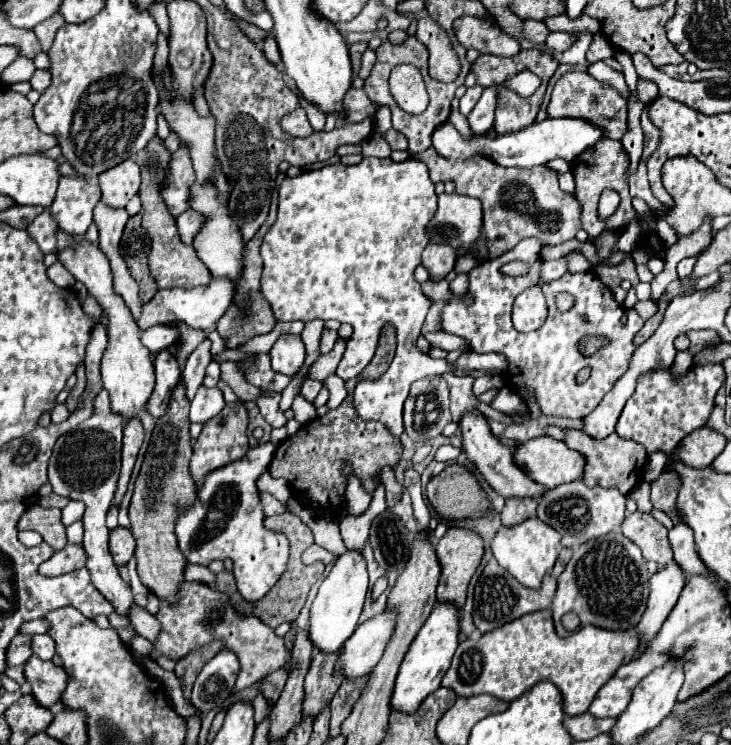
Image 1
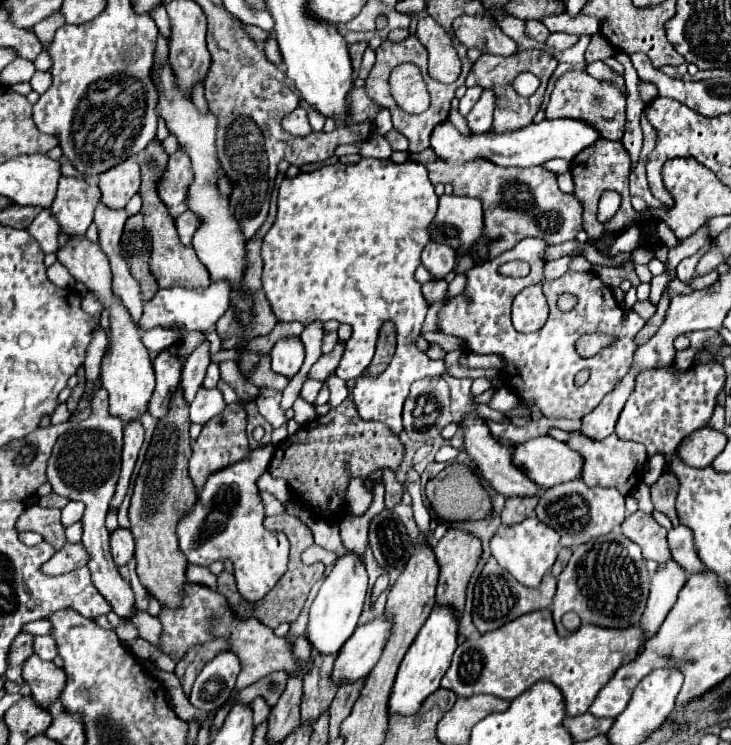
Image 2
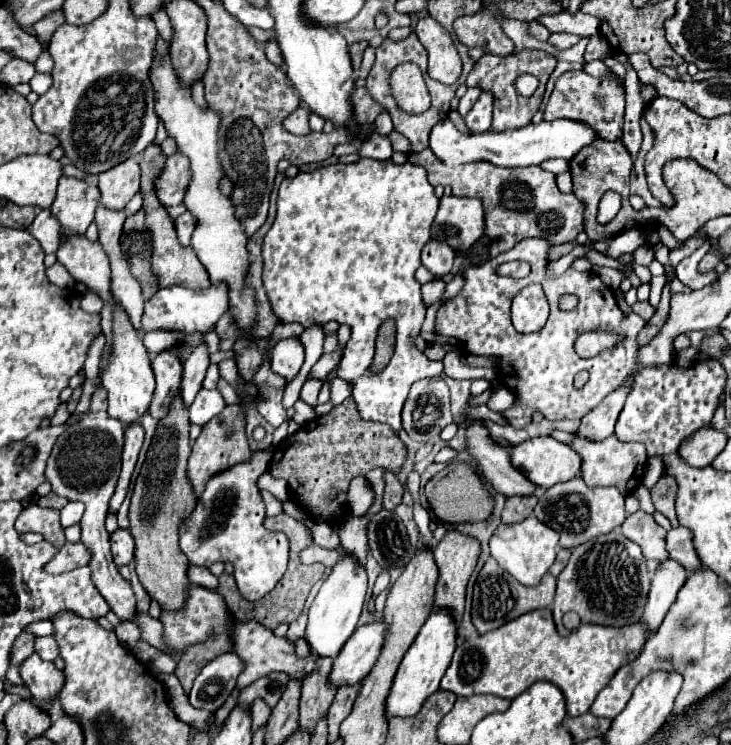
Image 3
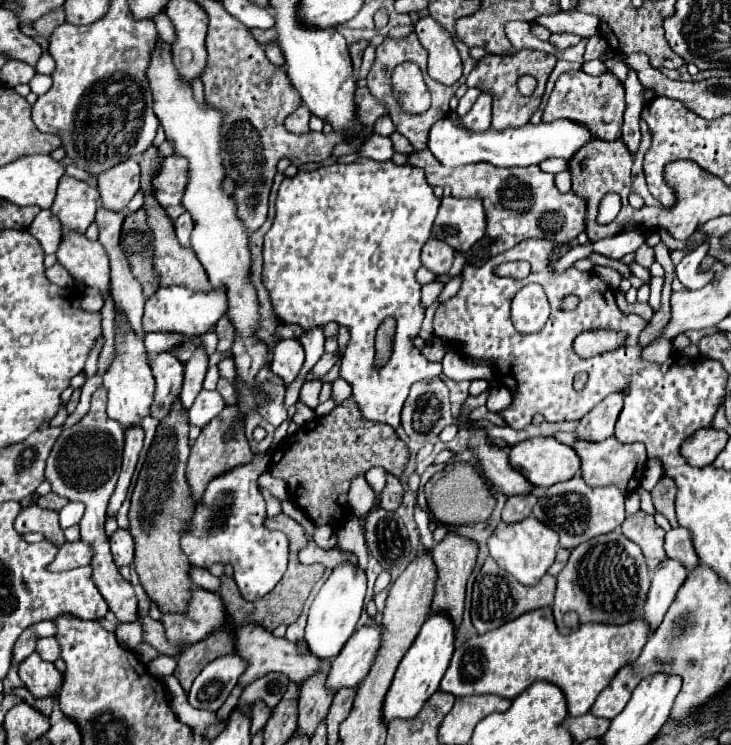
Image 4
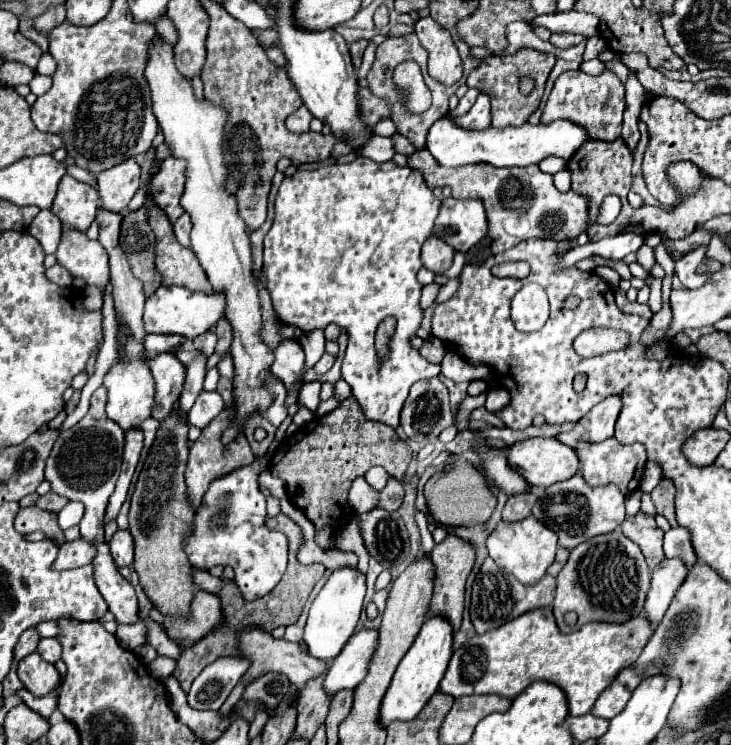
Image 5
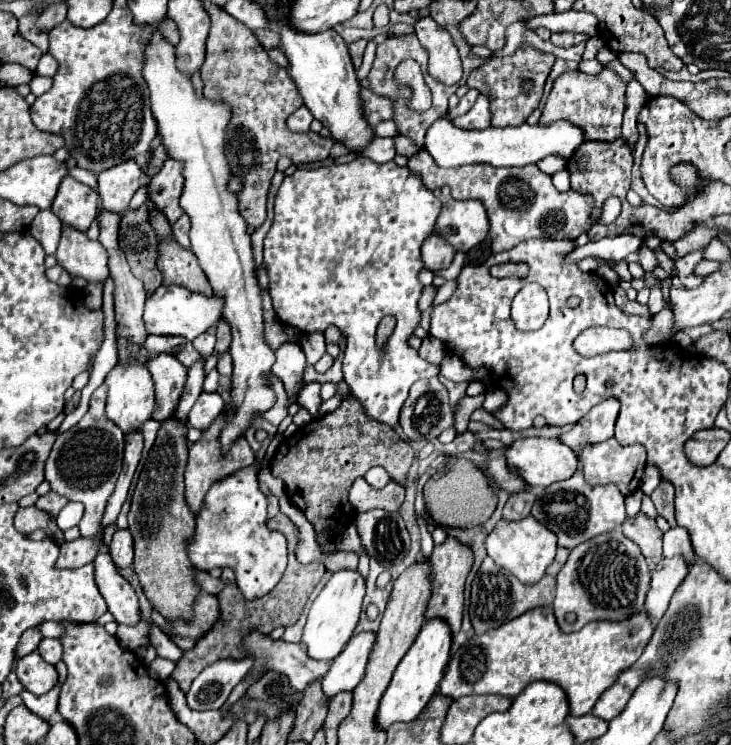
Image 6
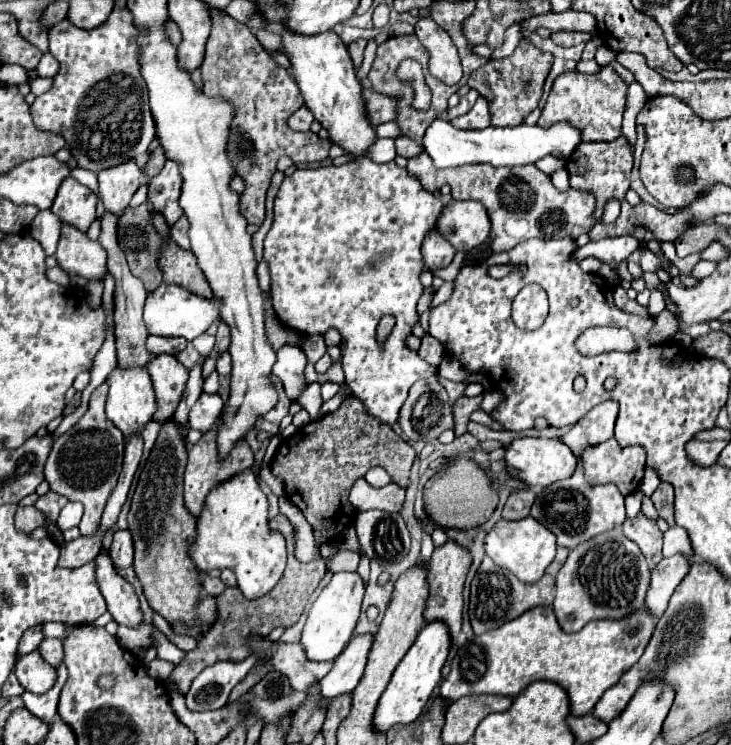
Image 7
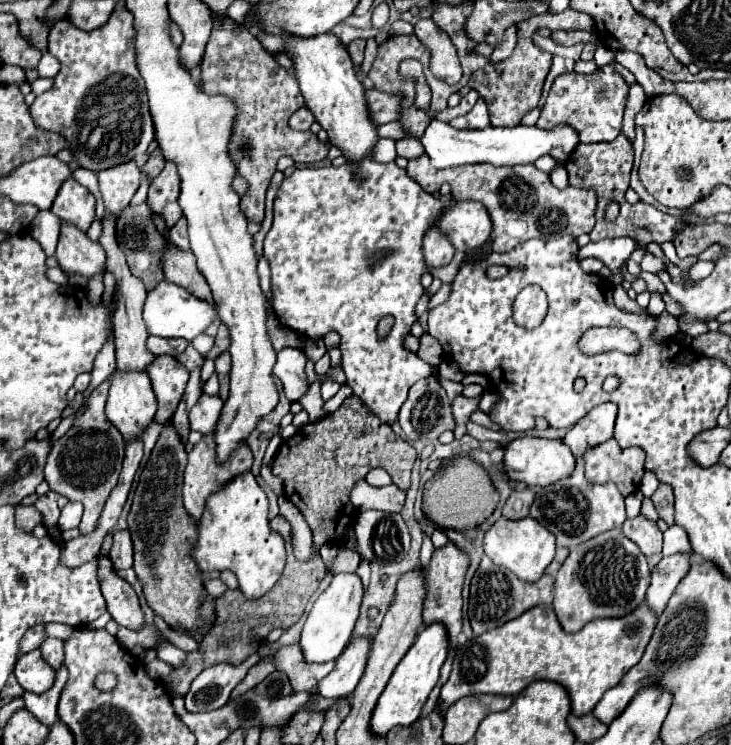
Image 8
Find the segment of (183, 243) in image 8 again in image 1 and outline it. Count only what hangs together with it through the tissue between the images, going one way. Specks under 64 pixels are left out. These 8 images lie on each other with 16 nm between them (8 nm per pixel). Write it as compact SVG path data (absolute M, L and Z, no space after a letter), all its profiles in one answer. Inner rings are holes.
M186 210L184 214L180 214L180 216L178 216L176 224L178 224L180 240L182 240L184 244L190 244L190 242L192 242L192 238L194 238L194 234L200 230L202 218L200 218L200 216L198 216L198 212L194 212L194 210Z

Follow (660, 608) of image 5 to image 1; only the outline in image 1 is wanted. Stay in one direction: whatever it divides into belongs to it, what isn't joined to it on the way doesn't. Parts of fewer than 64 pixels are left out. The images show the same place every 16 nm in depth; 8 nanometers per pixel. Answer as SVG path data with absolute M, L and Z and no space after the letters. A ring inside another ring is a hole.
M666 564L650 578L650 596L646 604L646 612L638 624L642 634L642 644L638 648L638 654L644 652L646 644L658 634L660 626L664 624L668 612L674 608L680 590L684 588L688 576L686 572L676 564Z

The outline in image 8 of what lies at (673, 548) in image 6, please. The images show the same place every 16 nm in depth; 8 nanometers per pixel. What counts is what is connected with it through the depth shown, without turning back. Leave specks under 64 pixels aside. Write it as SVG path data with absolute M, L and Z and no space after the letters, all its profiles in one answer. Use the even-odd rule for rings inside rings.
M670 526L666 532L664 532L664 548L662 548L662 554L664 556L670 556L670 554L676 554L676 552L690 552L690 544L688 544L688 536L684 532L684 528L680 526Z

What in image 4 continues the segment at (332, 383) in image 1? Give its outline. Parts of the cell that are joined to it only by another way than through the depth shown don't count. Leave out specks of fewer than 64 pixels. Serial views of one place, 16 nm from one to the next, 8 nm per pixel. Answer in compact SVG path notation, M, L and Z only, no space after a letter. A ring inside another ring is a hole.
M340 378L340 380L336 380L332 386L334 386L332 398L334 398L338 404L350 396L350 384L348 384L348 382L344 382L342 378Z

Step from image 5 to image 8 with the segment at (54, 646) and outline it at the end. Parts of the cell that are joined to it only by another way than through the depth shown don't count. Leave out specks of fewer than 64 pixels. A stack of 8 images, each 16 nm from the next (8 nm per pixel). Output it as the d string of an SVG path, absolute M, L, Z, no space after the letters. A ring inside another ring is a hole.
M46 638L40 646L44 660L54 668L60 670L60 666L64 664L64 642L58 638Z

